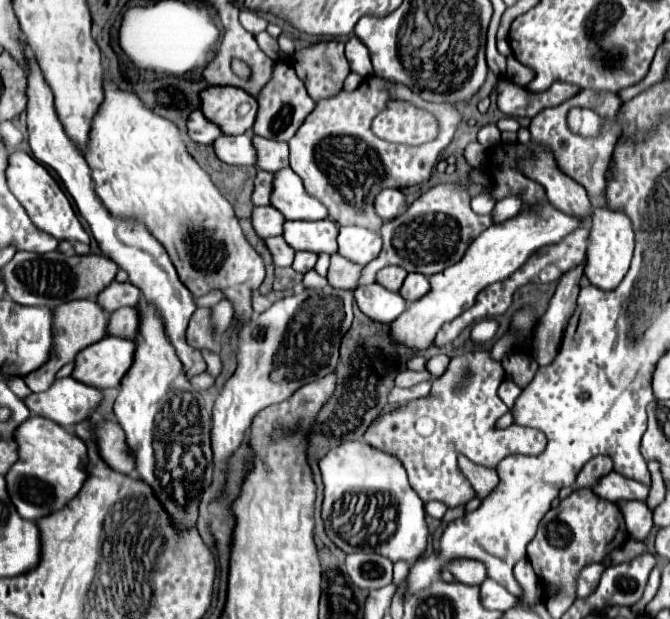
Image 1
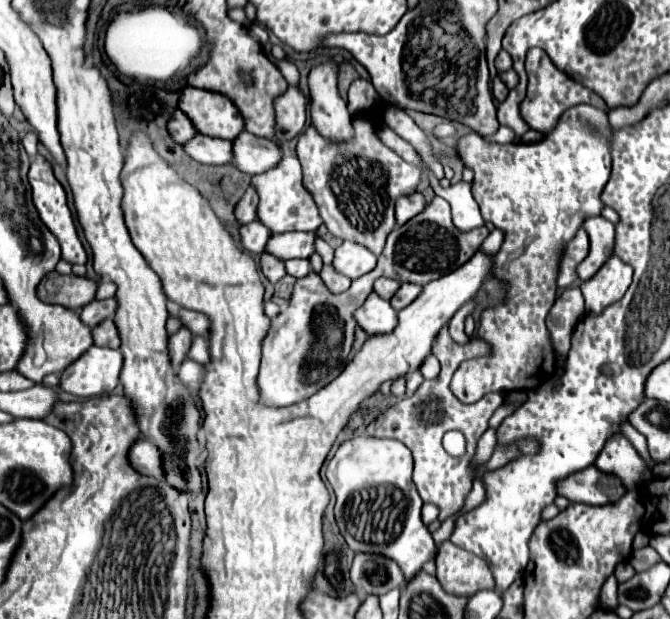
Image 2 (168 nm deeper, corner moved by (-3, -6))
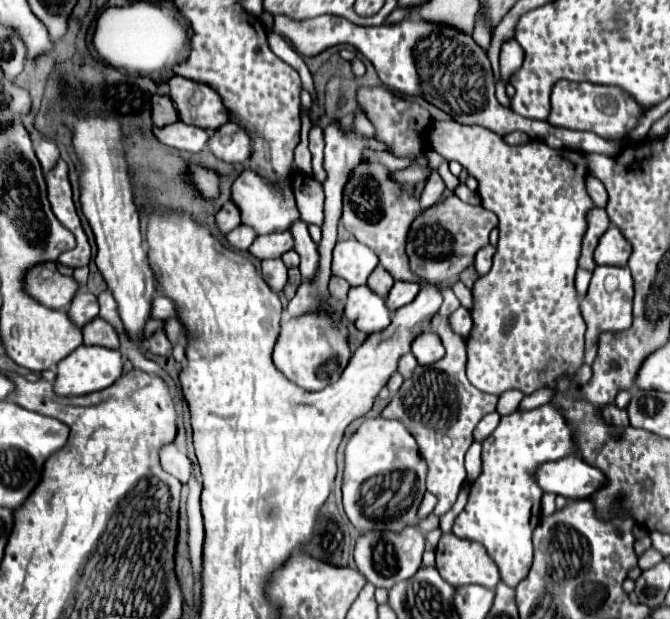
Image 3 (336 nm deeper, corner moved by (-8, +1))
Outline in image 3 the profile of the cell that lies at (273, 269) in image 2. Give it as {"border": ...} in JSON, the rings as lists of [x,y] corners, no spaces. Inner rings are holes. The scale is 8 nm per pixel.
{"border":[[[265,259],[261,261],[261,273],[265,281],[271,285],[271,289],[281,291],[287,283],[287,267],[281,259]]]}

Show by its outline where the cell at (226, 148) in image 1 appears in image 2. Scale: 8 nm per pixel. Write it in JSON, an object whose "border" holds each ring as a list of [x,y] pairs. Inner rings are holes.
{"border":[[[194,136],[194,140],[188,140],[182,144],[184,152],[200,162],[200,164],[226,164],[232,162],[232,142],[230,140],[220,140],[220,138],[210,138],[210,136]]]}

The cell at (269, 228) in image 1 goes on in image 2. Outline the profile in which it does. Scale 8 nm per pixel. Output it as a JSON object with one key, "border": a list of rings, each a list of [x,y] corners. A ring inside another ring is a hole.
{"border":[[[258,220],[240,228],[240,242],[248,252],[262,254],[268,238],[270,238],[270,230],[266,226],[262,226]]]}

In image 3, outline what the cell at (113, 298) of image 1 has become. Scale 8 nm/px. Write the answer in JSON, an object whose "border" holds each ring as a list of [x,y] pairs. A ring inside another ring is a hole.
{"border":[[[79,291],[75,295],[75,299],[71,301],[69,313],[71,313],[71,317],[75,317],[77,325],[85,327],[87,323],[91,323],[99,315],[99,301],[97,301],[97,297],[93,293]]]}

